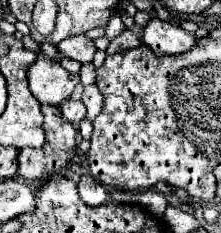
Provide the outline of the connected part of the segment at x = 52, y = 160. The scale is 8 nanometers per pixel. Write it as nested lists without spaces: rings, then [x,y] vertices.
[[[42,106],[46,142],[42,148],[22,148],[18,154],[18,174],[26,180],[42,182],[66,170],[76,154],[76,128],[60,116],[58,106]]]

